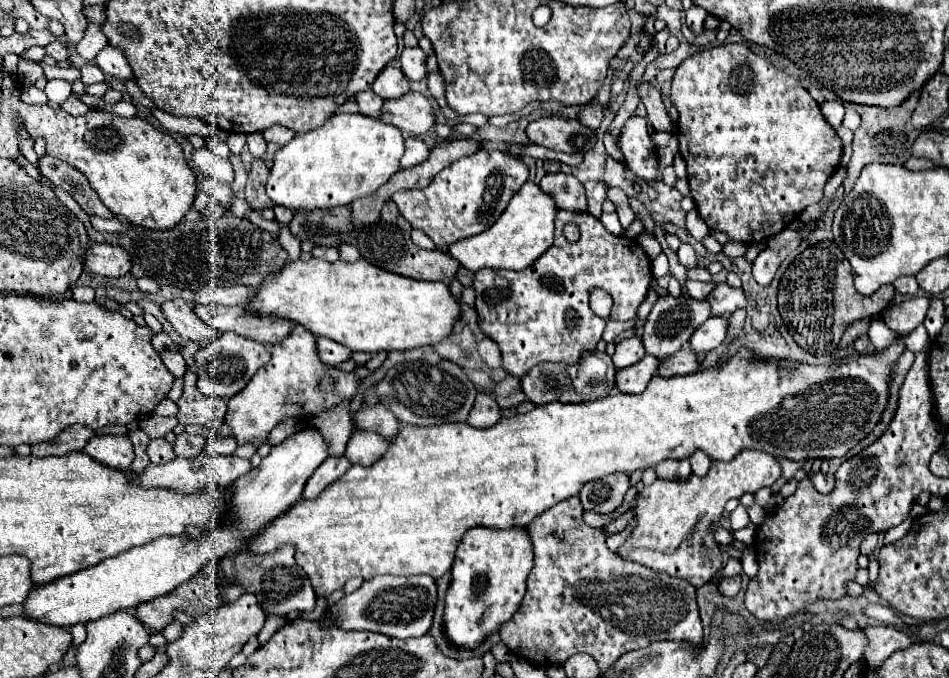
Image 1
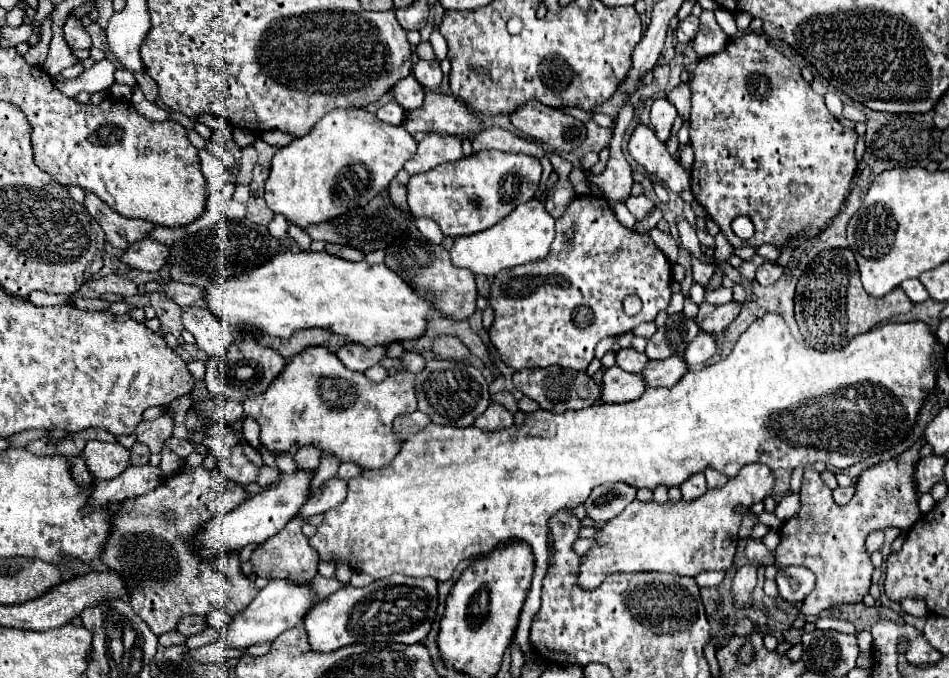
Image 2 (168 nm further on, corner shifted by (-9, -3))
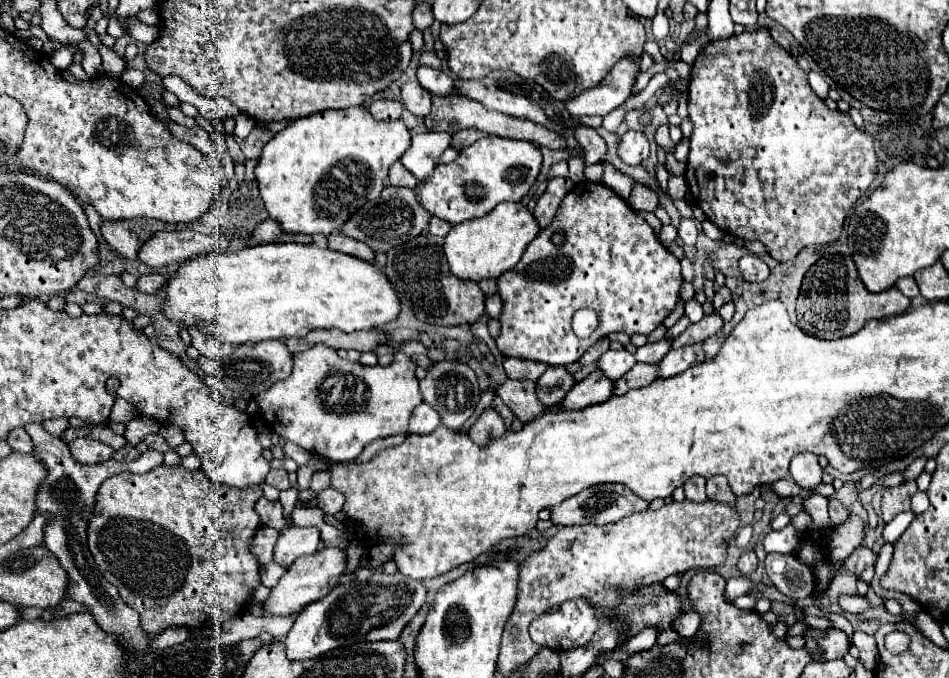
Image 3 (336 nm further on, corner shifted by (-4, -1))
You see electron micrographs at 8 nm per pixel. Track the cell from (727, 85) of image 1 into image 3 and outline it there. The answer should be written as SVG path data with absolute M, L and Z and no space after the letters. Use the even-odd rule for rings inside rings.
M767 28L745 30L739 36L715 40L703 46L703 50L693 62L691 78L689 78L689 118L693 122L693 134L689 138L691 152L687 160L685 178L689 184L689 192L693 194L693 200L701 206L707 220L711 220L723 232L737 236L741 240L759 240L767 248L767 254L777 262L793 260L805 246L821 246L821 244L835 242L843 230L849 208L863 196L863 192L869 188L869 184L875 180L875 174L877 174L879 160L873 148L873 136L869 132L859 130L847 112L829 110L825 106L825 102L811 90L805 70L799 68L799 64L787 50L783 50L771 40L771 34Z

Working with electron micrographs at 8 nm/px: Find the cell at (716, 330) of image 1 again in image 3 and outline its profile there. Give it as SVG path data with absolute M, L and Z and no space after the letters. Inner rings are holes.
M691 346L669 350L669 354L659 362L659 378L671 378L693 366L695 352Z

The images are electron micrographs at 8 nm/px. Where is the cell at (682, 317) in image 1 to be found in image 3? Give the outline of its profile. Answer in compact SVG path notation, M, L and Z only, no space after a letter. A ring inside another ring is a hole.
M659 340L653 344L647 342L645 346L637 348L635 358L637 362L645 362L645 364L659 364L669 350L671 350L671 340Z

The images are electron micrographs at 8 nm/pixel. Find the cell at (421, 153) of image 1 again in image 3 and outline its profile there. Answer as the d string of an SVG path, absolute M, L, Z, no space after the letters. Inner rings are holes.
M425 132L411 138L409 150L401 156L403 166L417 178L417 182L427 180L437 166L437 158L449 146L451 136L447 132Z

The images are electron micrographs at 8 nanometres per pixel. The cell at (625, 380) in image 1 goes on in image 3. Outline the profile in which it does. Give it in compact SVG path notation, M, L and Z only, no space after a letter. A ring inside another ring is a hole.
M595 370L581 382L575 382L573 390L565 396L565 402L561 402L561 406L553 406L553 410L581 410L585 406L605 402L613 396L613 386L613 380L605 378L601 370Z

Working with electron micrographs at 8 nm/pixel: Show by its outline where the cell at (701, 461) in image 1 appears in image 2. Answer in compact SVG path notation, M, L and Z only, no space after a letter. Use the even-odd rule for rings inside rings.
M706 468L706 482L708 482L708 488L718 488L718 486L724 486L728 482L728 476L722 476L718 470L714 468Z

